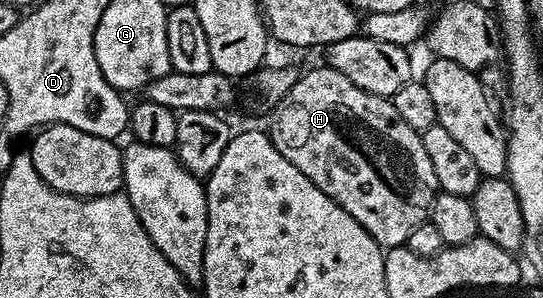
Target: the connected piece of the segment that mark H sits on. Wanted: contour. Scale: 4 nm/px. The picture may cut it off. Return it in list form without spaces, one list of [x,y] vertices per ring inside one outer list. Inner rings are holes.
[[[320,65],[308,75],[307,72],[300,74],[289,93],[275,106],[271,121],[269,134],[281,157],[297,165],[313,185],[320,187],[334,203],[341,204],[380,247],[404,246],[409,233],[413,233],[417,225],[428,222],[439,191],[437,177],[429,162],[429,153],[425,153],[422,134],[401,121],[401,113],[397,113],[390,98],[358,88],[348,77]]]

